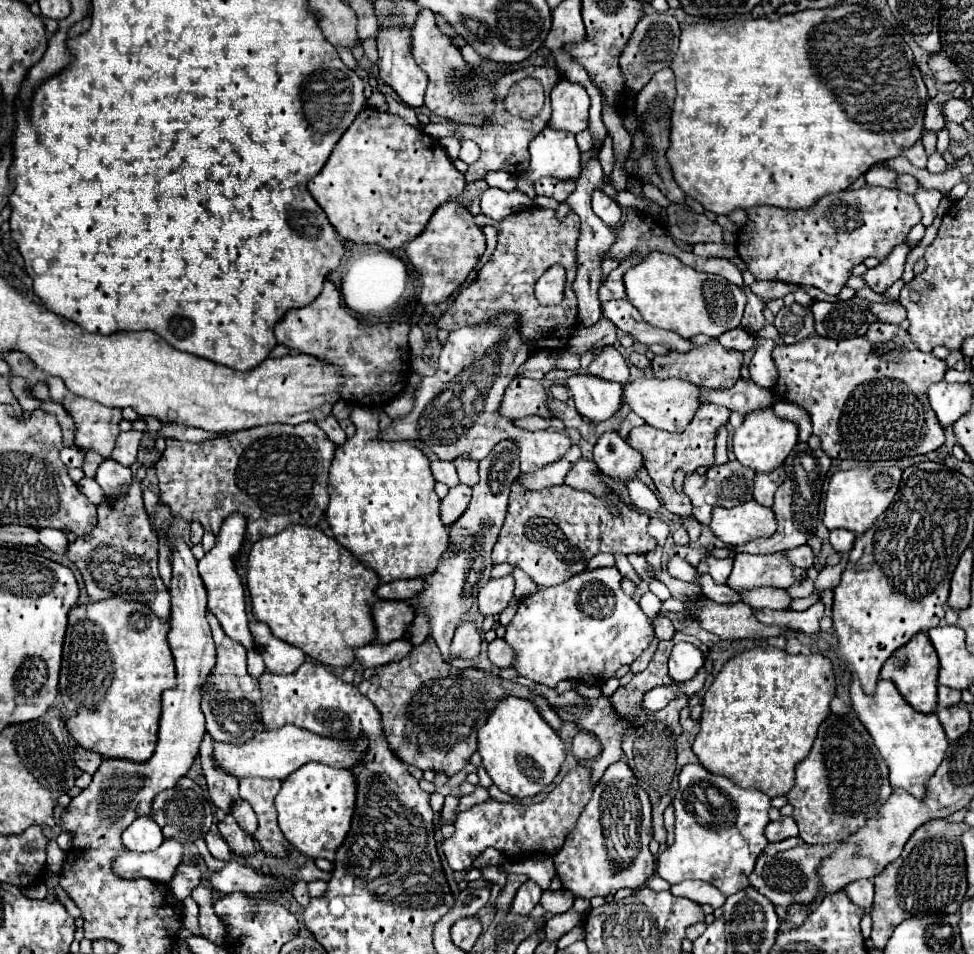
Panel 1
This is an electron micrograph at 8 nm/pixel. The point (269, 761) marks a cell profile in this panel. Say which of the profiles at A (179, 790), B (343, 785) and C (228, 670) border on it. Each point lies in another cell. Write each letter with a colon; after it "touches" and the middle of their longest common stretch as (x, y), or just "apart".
A: apart
B: touches (317, 762)
C: touches (239, 744)

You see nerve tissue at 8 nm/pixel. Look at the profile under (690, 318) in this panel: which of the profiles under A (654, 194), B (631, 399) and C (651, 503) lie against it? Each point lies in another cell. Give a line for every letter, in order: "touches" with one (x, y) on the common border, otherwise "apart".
A: apart
B: apart
C: apart

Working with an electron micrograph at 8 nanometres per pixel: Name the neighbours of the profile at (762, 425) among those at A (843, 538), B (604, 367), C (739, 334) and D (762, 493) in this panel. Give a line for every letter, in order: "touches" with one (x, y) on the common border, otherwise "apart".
A: apart
B: apart
C: apart
D: touches (771, 470)

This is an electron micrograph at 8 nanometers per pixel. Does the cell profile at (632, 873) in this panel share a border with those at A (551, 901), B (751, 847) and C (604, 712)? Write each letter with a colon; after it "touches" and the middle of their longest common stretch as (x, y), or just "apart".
A: touches (569, 891)
B: touches (655, 865)
C: touches (606, 769)

